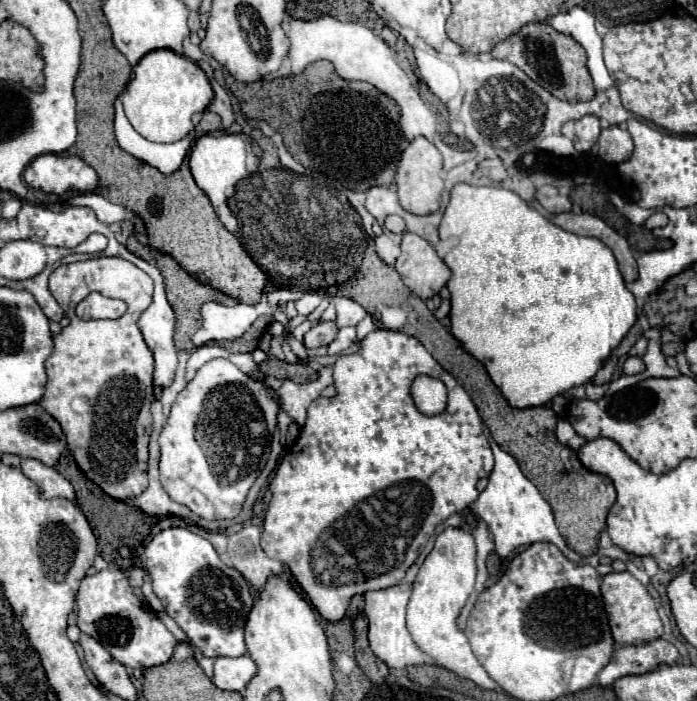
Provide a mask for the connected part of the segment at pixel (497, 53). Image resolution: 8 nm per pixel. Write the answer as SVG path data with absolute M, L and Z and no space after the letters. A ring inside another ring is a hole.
M547 23L525 25L517 35L509 37L505 43L499 43L491 55L495 59L505 59L525 71L535 83L551 91L557 99L563 101L589 101L595 97L595 87L585 65L585 49L569 35L553 31Z

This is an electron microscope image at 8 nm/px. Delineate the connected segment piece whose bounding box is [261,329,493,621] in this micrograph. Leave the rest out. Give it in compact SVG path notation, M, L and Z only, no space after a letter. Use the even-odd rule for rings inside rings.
M377 329L369 333L363 341L357 353L353 355L341 355L333 367L333 379L335 379L335 397L333 399L315 399L309 409L307 418L301 435L295 443L295 447L281 459L279 469L275 471L275 477L269 485L271 489L271 501L265 513L263 521L263 535L261 535L261 549L267 553L271 559L283 561L289 569L299 587L307 593L309 601L313 607L319 611L319 615L327 621L339 621L343 619L349 601L357 593L367 593L375 589L385 589L391 585L397 585L403 577L405 571L415 563L419 557L419 551L425 547L427 539L433 535L435 527L441 525L449 515L461 513L465 507L469 507L477 499L477 479L479 477L489 477L489 471L493 469L493 453L489 447L489 441L483 431L483 421L471 401L471 397L465 393L465 389L453 379L451 373L447 373L433 357L431 353L419 343L419 339L401 333L401 331L387 331L387 329ZM419 375L429 375L435 379L441 379L447 387L447 407L439 415L423 415L415 407L411 399L411 383Z

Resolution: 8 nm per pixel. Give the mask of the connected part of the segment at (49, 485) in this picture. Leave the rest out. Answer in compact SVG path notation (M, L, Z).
M23 459L21 471L39 487L41 497L45 497L45 499L65 497L69 501L75 499L73 485L63 475L59 475L53 467L47 467L37 459Z

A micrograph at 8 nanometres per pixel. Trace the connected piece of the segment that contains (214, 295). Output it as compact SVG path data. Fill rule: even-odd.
M151 251L155 255L155 265L159 267L161 275L165 277L165 289L167 289L167 299L177 315L177 329L175 329L175 345L179 349L185 349L185 351L191 351L195 349L191 337L193 333L201 327L201 305L207 303L207 301L233 301L233 297L209 287L209 285L203 285L199 283L195 277L191 277L187 271L183 271L179 267L179 263L171 257L171 255L165 255L161 251Z

